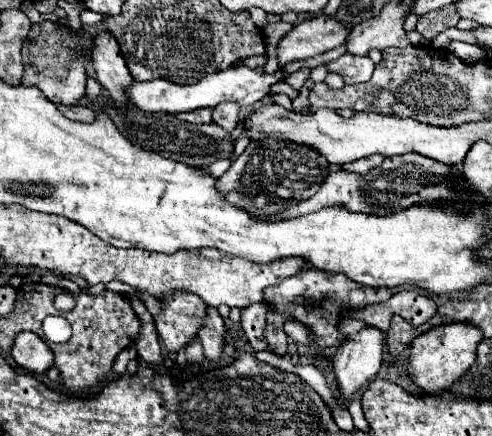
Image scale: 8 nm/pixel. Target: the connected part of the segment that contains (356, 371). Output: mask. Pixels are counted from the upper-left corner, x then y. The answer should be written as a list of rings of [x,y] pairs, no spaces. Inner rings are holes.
[[[366,326],[358,334],[348,336],[338,348],[332,358],[332,366],[344,400],[350,400],[372,376],[378,374],[382,364],[382,348],[384,334],[374,326]]]

